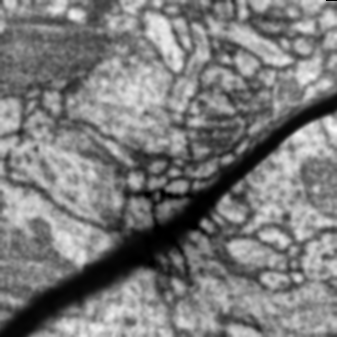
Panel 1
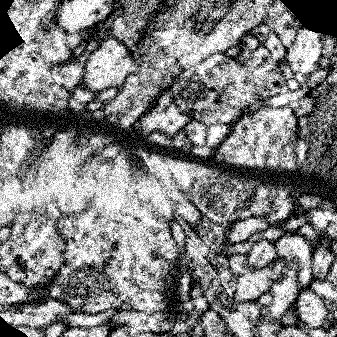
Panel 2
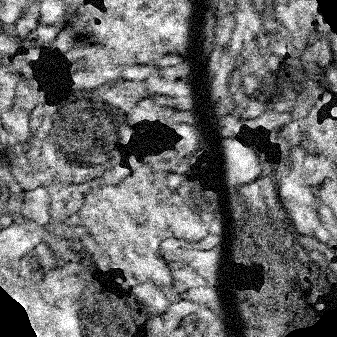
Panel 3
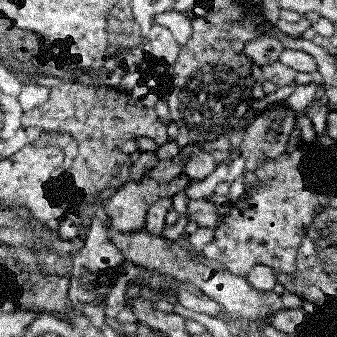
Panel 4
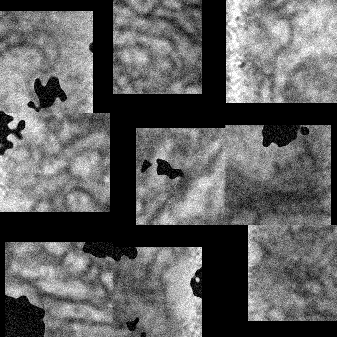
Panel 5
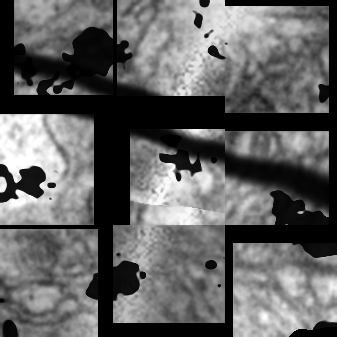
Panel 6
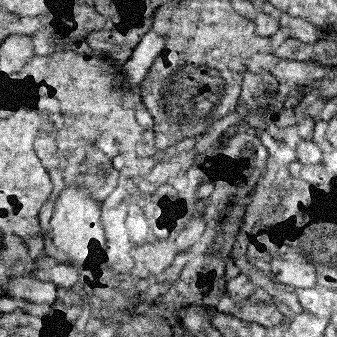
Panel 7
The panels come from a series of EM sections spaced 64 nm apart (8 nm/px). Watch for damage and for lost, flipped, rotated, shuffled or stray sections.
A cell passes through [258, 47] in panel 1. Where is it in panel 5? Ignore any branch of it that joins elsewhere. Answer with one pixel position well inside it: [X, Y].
[158, 46]

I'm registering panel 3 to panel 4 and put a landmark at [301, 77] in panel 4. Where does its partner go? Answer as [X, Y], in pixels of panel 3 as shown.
[22, 69]

